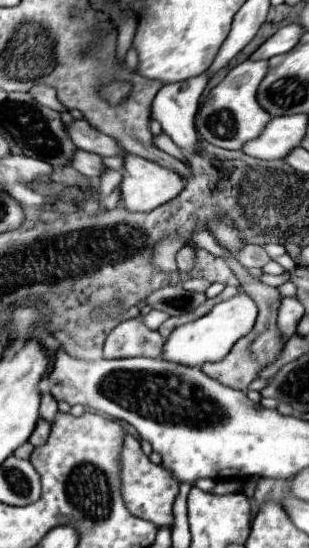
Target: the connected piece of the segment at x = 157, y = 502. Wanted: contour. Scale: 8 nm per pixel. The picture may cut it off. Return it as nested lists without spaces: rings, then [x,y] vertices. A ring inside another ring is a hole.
[[[132,434],[124,436],[120,452],[120,476],[122,476],[122,498],[132,514],[152,520],[158,528],[172,524],[172,504],[178,494],[178,484],[162,466],[156,466],[148,460],[148,456],[140,448],[138,438],[134,438]]]

